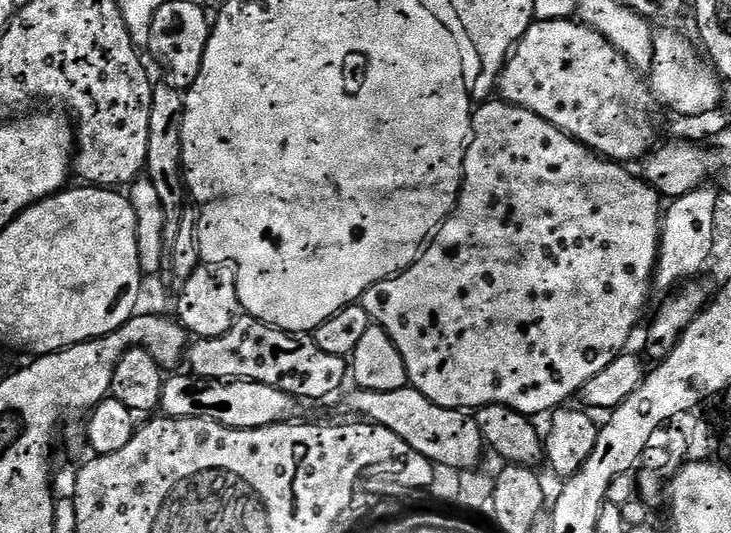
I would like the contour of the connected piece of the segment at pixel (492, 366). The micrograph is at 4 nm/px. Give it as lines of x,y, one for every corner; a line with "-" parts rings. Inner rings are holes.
507,102
483,103
477,107
472,114
472,135
468,142
468,147
464,149
464,181
460,187
460,197
456,199
454,210
444,219
443,224
436,229
434,235
429,239
425,249
420,253
419,258
412,263
404,272
398,276
393,276
391,280
383,280
374,286
370,286
370,290
366,290
362,297
362,303
366,314
370,314
370,318
374,324
377,324
382,330
386,330
386,334
390,334
390,342
394,342
394,346
398,346
398,354
402,354
402,362
406,362
406,374
411,387
416,388
422,394
426,394
426,398
430,398
432,404
437,404
443,408
458,408
461,410
479,410
490,406
491,404
501,404
502,406
510,406
514,410
518,410
524,416
529,418
537,418
545,412
551,413
553,410
567,405
571,396
575,397
579,393
580,387
586,382
590,382
590,378
594,378
594,374
598,374
601,370
606,370
606,366
610,366
610,362
614,362
614,358
621,355
629,347
628,339
632,336
632,331
636,328
636,323
640,320
640,315
644,312
644,307
648,304
648,291
651,293
654,288
654,273
656,271
656,259
660,253
660,222
662,219
662,197
647,180
636,176
632,172
627,172
625,165
620,162
613,162
587,148
584,144
579,144
573,136
567,136
562,130
558,130
550,122
546,122
542,118
538,118
538,114
534,114
525,108
514,107
513,104

